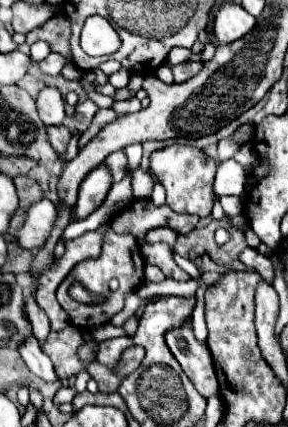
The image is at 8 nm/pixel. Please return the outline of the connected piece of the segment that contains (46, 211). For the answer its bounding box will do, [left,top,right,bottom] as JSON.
[18,199,58,249]

